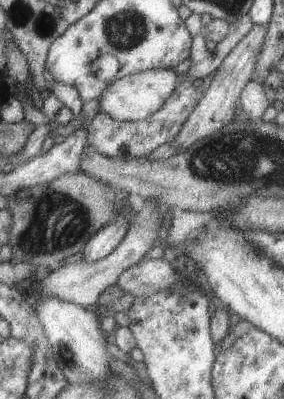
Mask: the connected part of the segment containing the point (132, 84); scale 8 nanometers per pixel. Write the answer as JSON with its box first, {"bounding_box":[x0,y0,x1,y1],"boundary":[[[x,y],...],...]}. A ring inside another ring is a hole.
{"bounding_box":[99,69,181,121],"boundary":[[[151,69],[151,71],[141,71],[141,73],[121,77],[103,91],[103,95],[99,99],[99,109],[111,119],[143,121],[143,119],[155,115],[163,107],[163,103],[167,99],[171,99],[173,91],[177,91],[181,85],[179,79],[181,77],[175,69]]]}

